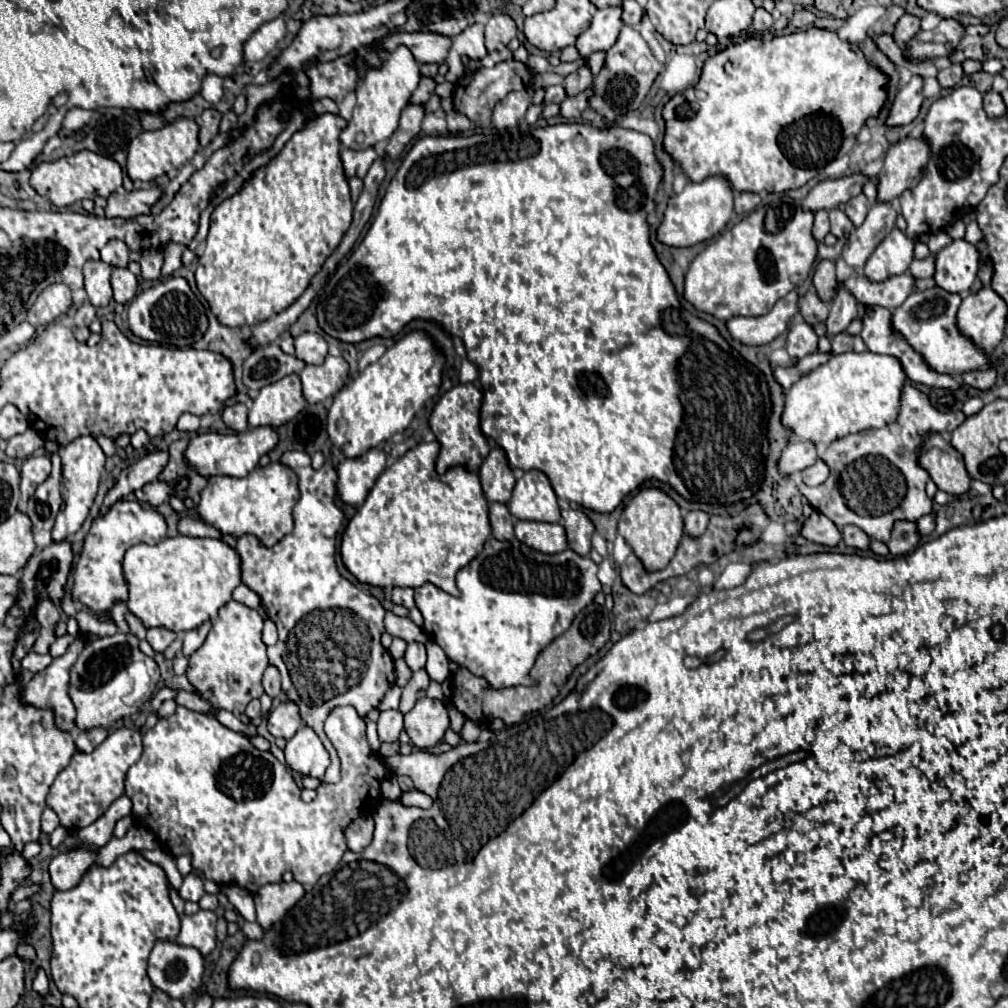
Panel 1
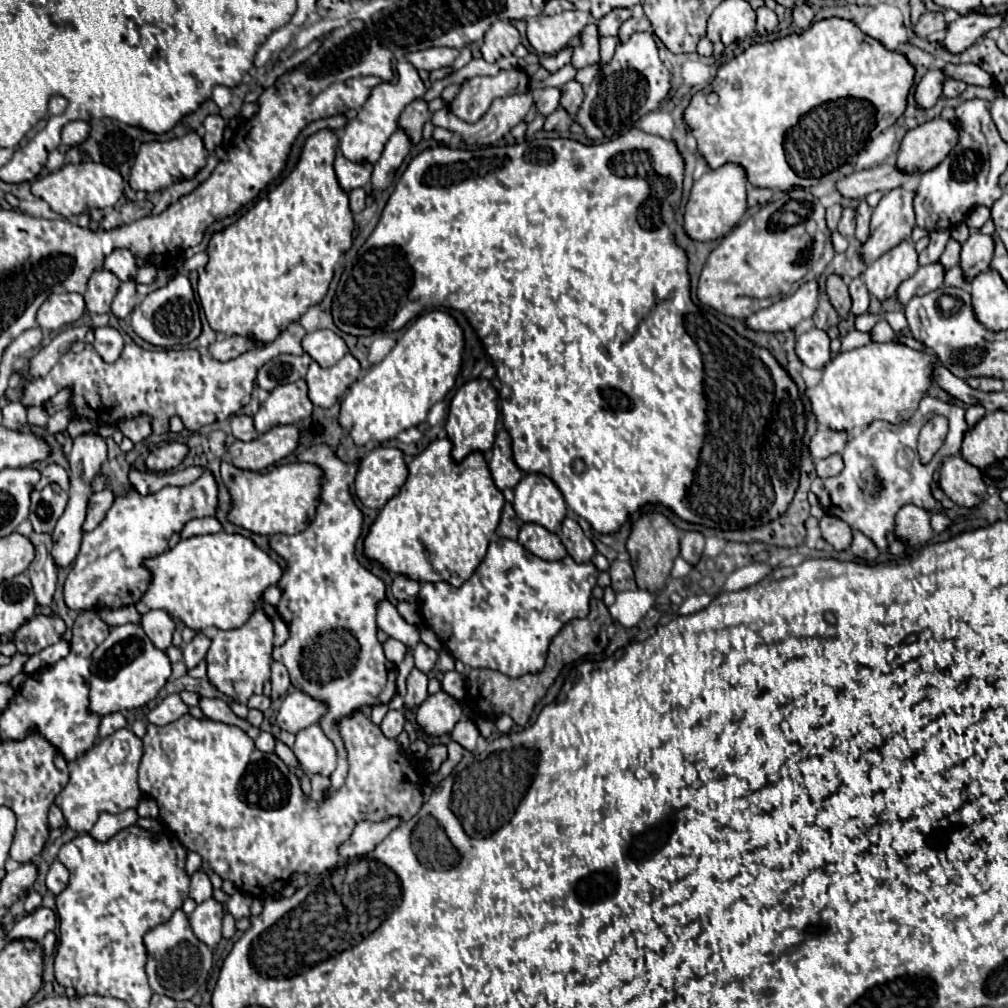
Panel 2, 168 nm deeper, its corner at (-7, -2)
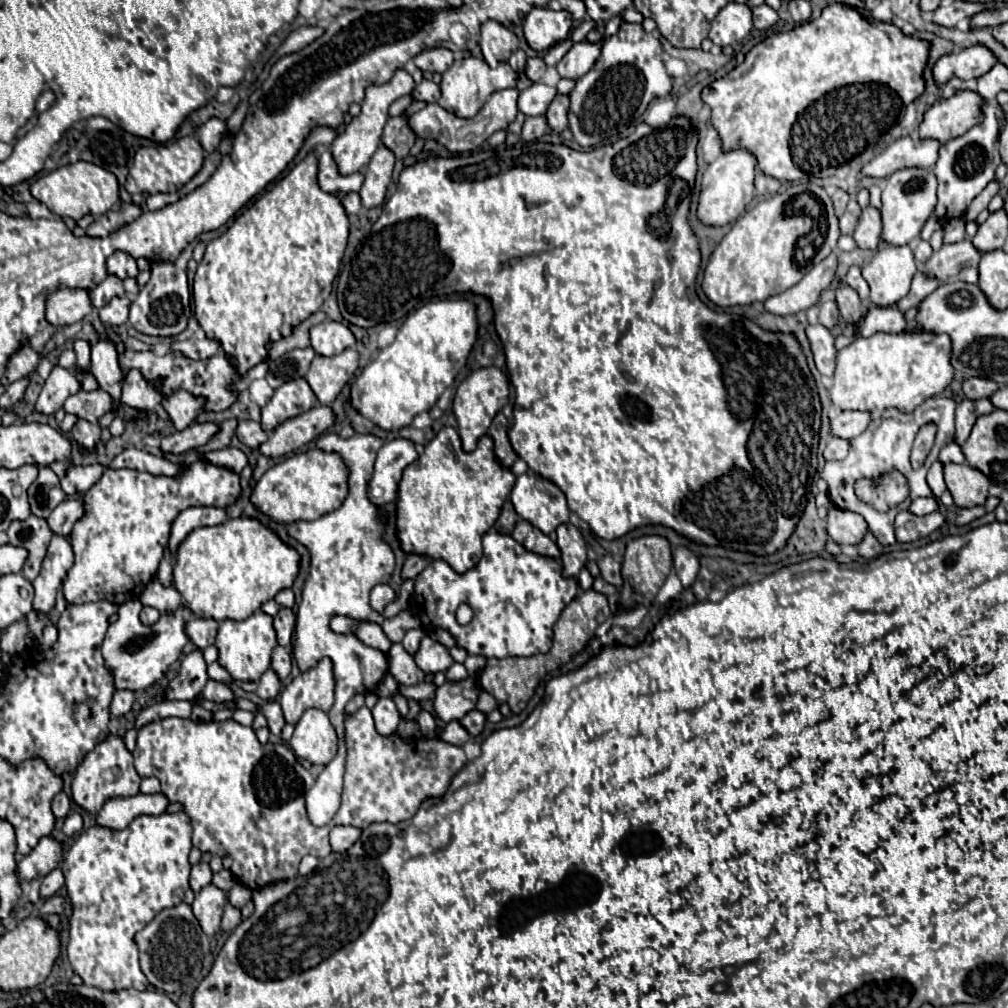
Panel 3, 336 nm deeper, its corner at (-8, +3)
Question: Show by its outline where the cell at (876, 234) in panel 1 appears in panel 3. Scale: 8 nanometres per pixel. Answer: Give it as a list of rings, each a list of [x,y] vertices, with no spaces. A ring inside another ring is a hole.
[[[903,169],[893,173],[887,179],[887,185],[883,189],[883,207],[881,207],[881,219],[883,219],[883,233],[881,239],[889,245],[907,245],[911,239],[919,237],[919,231],[931,211],[937,203],[937,179],[933,177],[931,169]]]

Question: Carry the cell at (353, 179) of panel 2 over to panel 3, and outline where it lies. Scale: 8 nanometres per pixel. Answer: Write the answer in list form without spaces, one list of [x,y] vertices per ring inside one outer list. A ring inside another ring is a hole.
[[[319,145],[317,147],[317,157],[319,157],[319,185],[325,191],[331,193],[351,193],[359,191],[363,185],[363,173],[351,173],[351,175],[341,175],[329,145]]]

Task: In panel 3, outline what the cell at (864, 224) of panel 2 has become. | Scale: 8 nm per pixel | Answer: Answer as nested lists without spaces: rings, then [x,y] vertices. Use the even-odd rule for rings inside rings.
[[[867,205],[863,211],[861,211],[861,217],[859,217],[859,225],[853,233],[853,239],[857,241],[857,245],[861,249],[867,249],[867,251],[875,251],[879,247],[879,235],[881,235],[881,215],[875,207]]]

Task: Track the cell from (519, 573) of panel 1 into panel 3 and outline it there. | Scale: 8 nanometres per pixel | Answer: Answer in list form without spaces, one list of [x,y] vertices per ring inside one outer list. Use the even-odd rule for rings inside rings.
[[[489,531],[483,537],[481,561],[467,573],[463,575],[453,573],[453,569],[445,561],[431,561],[417,575],[415,597],[413,597],[415,601],[411,605],[411,611],[421,619],[423,627],[429,627],[429,629],[437,627],[437,629],[449,631],[455,637],[457,647],[465,649],[467,655],[481,655],[487,659],[533,657],[539,653],[547,653],[551,649],[553,625],[557,623],[561,611],[577,597],[577,593],[579,593],[577,577],[563,577],[563,565],[559,559],[527,551],[511,535]],[[461,603],[467,603],[473,609],[473,619],[467,625],[459,625],[455,617],[457,607]]]

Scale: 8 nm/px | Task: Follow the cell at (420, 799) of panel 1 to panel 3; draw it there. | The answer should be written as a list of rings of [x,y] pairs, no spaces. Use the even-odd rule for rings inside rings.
[[[335,825],[331,829],[331,849],[333,853],[345,853],[361,837],[361,829],[353,825]]]

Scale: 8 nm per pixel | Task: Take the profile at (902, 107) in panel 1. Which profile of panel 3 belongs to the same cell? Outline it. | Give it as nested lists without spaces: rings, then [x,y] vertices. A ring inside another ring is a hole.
[[[975,45],[969,49],[961,49],[951,55],[943,55],[933,65],[933,79],[937,85],[945,85],[951,77],[959,79],[977,79],[987,73],[995,65],[993,53],[989,49]]]

